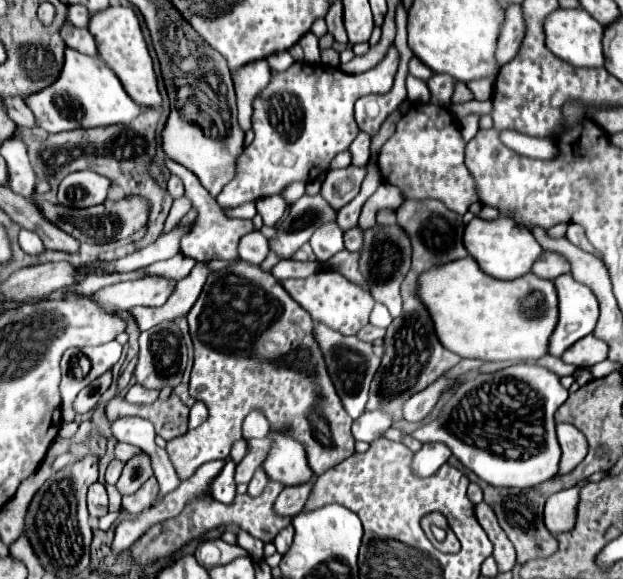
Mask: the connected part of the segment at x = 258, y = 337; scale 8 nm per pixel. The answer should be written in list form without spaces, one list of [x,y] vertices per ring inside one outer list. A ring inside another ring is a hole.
[[[244,260],[210,272],[186,318],[194,342],[190,396],[206,404],[208,418],[196,430],[166,444],[180,480],[190,478],[198,466],[210,460],[228,458],[232,444],[242,438],[242,422],[252,410],[260,410],[272,430],[302,442],[308,466],[316,476],[356,452],[350,432],[352,418],[346,414],[326,372],[324,356],[312,338],[312,318],[270,272]]]

